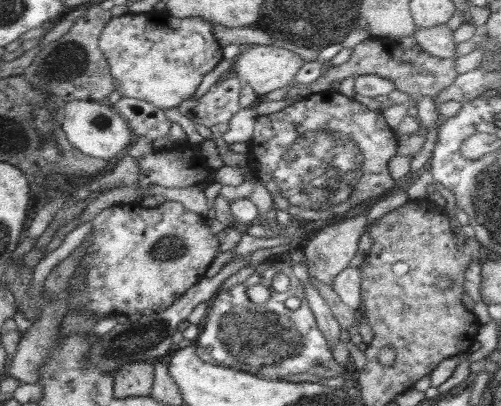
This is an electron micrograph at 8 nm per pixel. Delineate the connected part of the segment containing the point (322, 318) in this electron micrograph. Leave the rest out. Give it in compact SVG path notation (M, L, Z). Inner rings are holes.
M310 282L303 288L304 294L306 295L305 298L315 315L319 330L323 332L323 336L327 338L327 342L329 342L330 346L335 346L335 344L341 340L339 337L341 336L339 322L337 322L337 319L333 316L329 306L327 306L327 302L320 297Z

